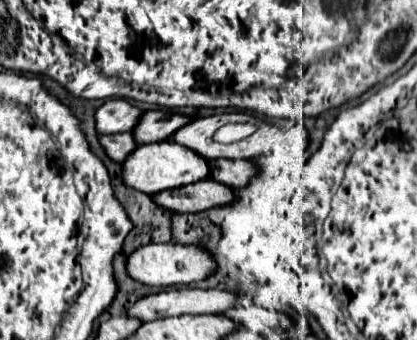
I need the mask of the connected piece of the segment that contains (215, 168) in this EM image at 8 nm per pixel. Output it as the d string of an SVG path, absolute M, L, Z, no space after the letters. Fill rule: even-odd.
M211 160L211 178L229 188L243 188L255 176L255 166L249 160Z

